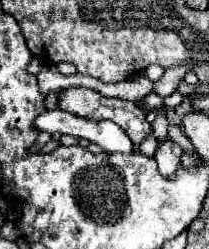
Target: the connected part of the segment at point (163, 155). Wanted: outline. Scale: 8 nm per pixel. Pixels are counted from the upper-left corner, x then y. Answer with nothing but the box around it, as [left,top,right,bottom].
[155,139,183,179]

